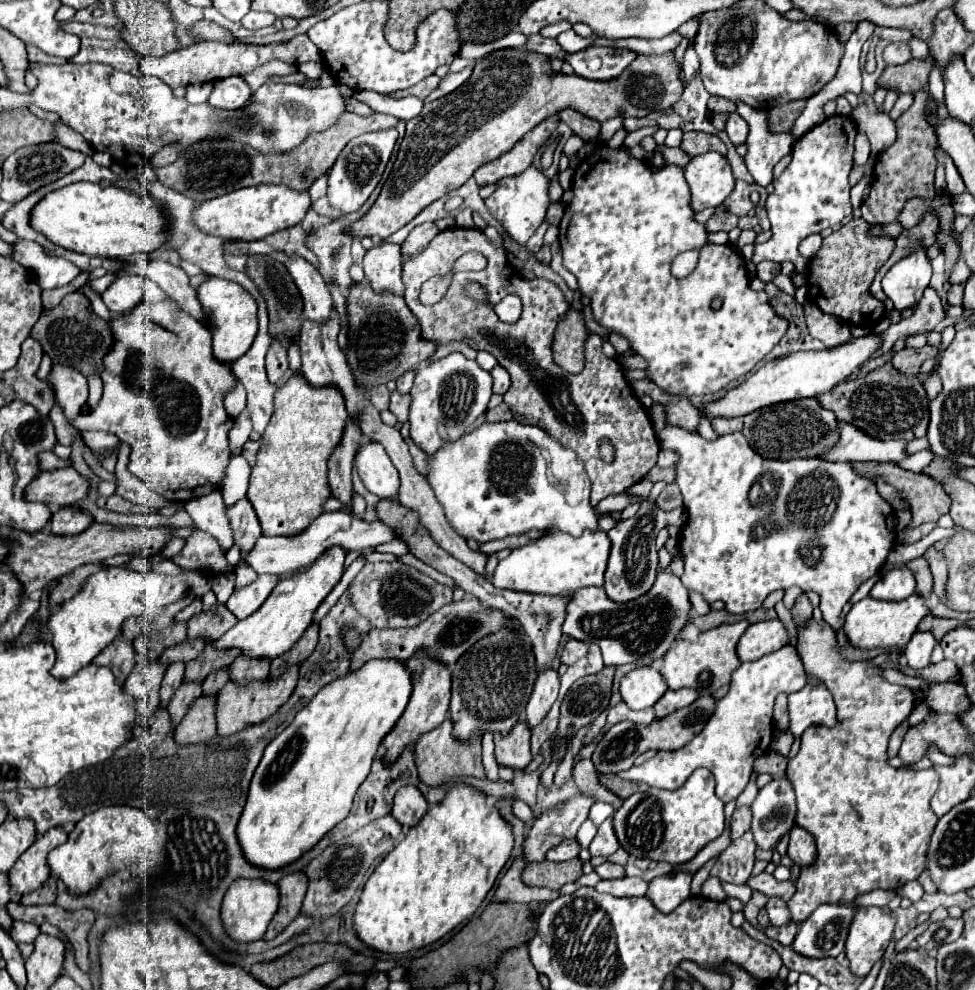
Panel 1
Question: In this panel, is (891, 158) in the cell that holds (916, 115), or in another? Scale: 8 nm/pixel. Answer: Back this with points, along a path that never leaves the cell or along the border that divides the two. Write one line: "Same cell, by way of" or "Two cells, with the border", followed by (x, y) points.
Same cell, by way of (905, 140)

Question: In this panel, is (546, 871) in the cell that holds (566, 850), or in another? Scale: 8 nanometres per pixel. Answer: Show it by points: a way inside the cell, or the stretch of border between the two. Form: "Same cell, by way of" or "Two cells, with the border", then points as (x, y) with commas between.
Two cells, with the border (546, 860), (559, 863), (566, 862), (570, 859), (575, 859), (576, 857), (578, 857)

